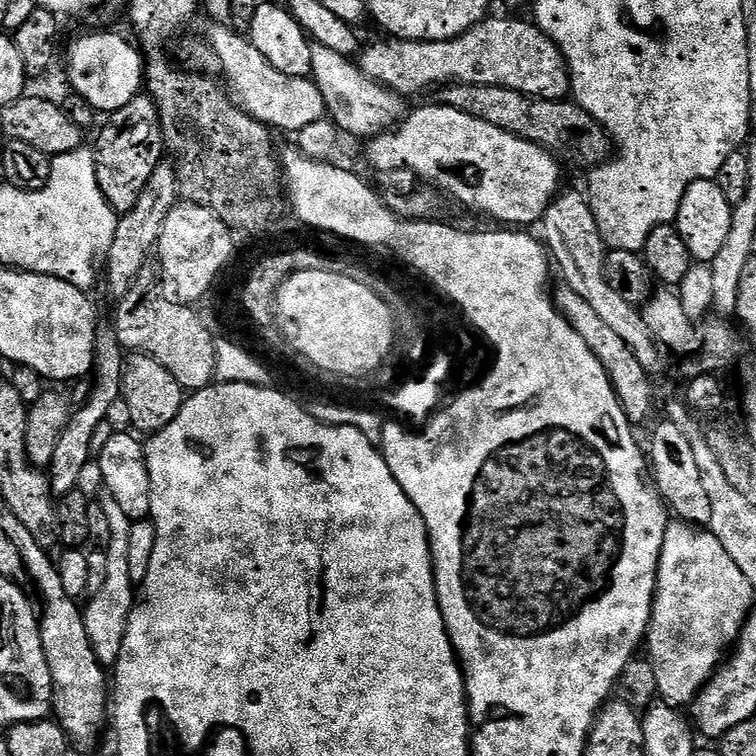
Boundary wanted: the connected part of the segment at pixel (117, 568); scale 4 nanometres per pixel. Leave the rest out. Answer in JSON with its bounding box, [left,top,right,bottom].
[84,494,138,666]

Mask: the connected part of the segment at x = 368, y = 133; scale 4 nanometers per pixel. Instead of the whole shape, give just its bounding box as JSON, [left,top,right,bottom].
[310,44,406,138]

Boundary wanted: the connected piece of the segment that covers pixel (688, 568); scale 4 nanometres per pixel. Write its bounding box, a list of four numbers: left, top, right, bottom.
[646,523,754,706]

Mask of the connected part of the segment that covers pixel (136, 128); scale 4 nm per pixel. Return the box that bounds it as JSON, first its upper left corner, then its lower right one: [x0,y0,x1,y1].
[94,94,165,214]

